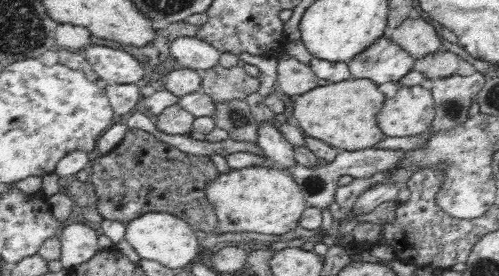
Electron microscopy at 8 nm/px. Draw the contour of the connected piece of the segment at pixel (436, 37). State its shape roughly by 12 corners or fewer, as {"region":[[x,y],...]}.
{"region":[[424,19],[387,29],[414,60],[443,52],[442,37]]}

